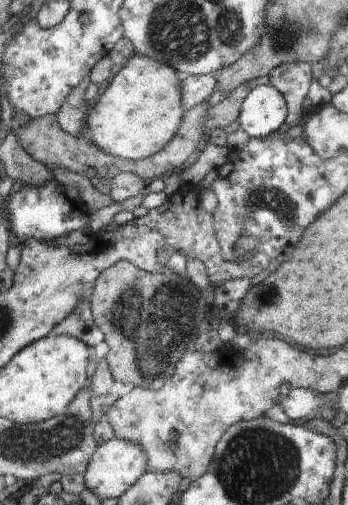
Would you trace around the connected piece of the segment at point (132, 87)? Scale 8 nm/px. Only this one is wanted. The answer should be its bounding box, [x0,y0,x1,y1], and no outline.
[85,54,184,160]

